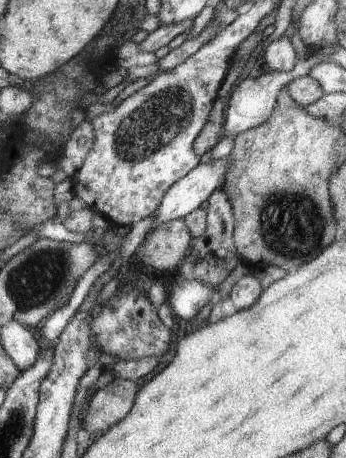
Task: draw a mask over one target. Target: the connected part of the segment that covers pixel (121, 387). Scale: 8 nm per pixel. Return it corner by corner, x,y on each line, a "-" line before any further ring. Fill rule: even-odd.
113,379
96,391
90,397
81,429
88,434
95,434
120,422
130,412
139,388
137,381

